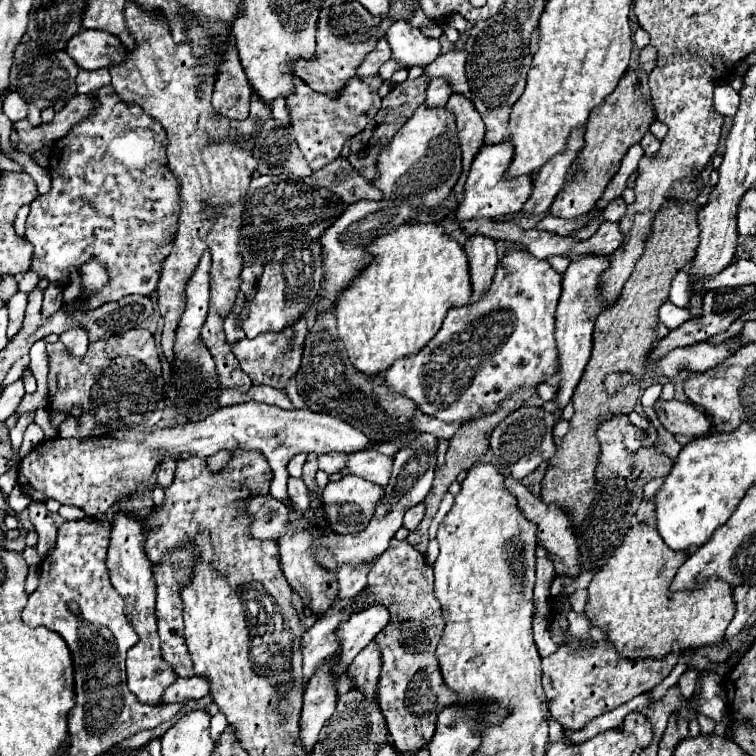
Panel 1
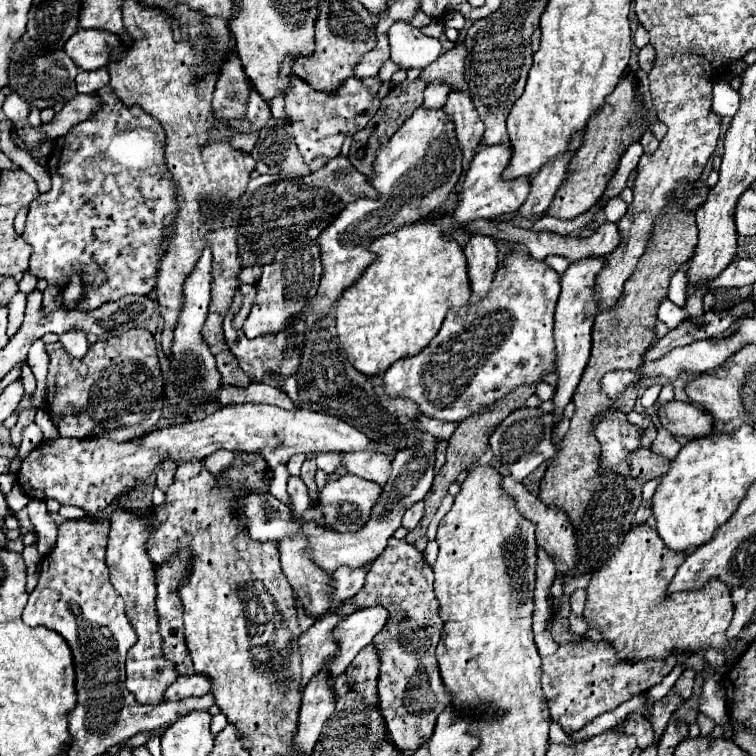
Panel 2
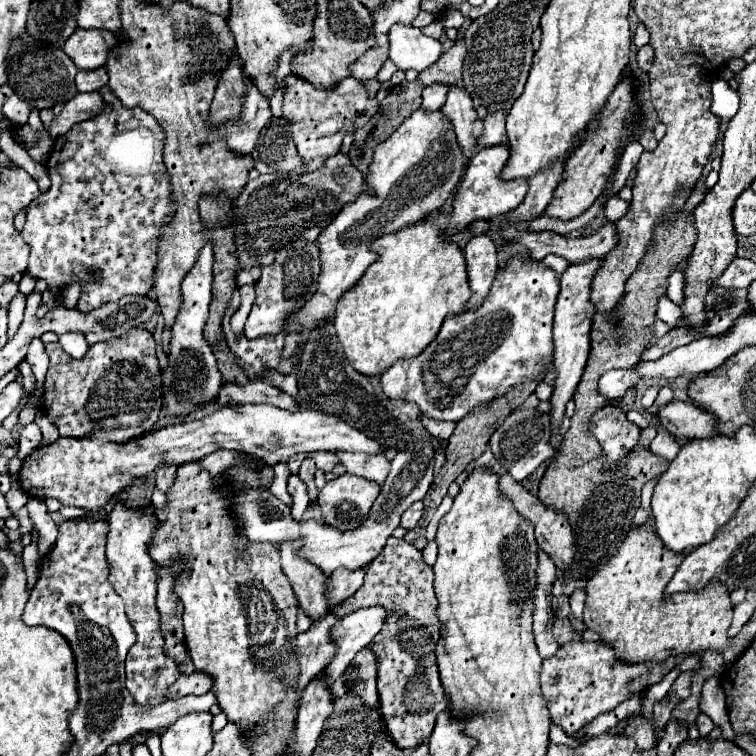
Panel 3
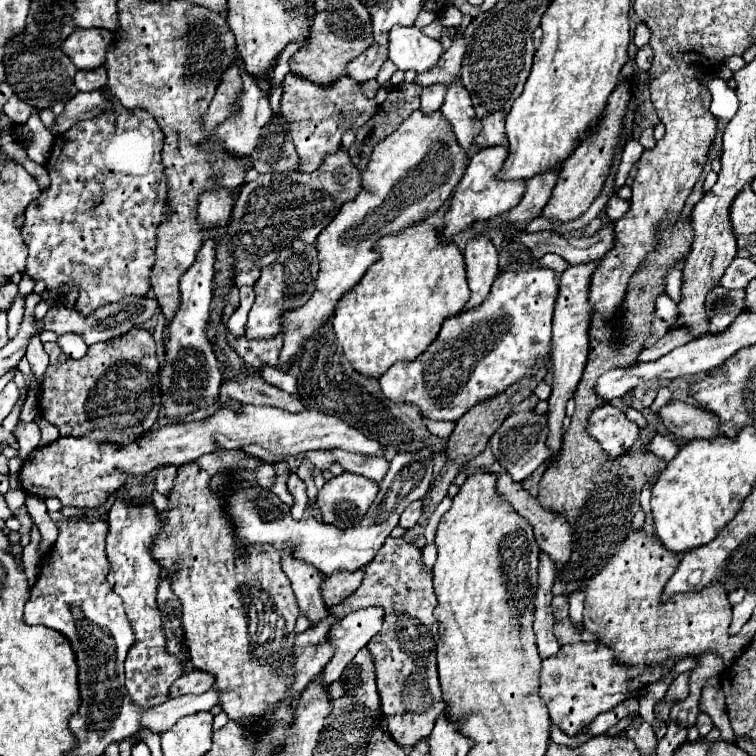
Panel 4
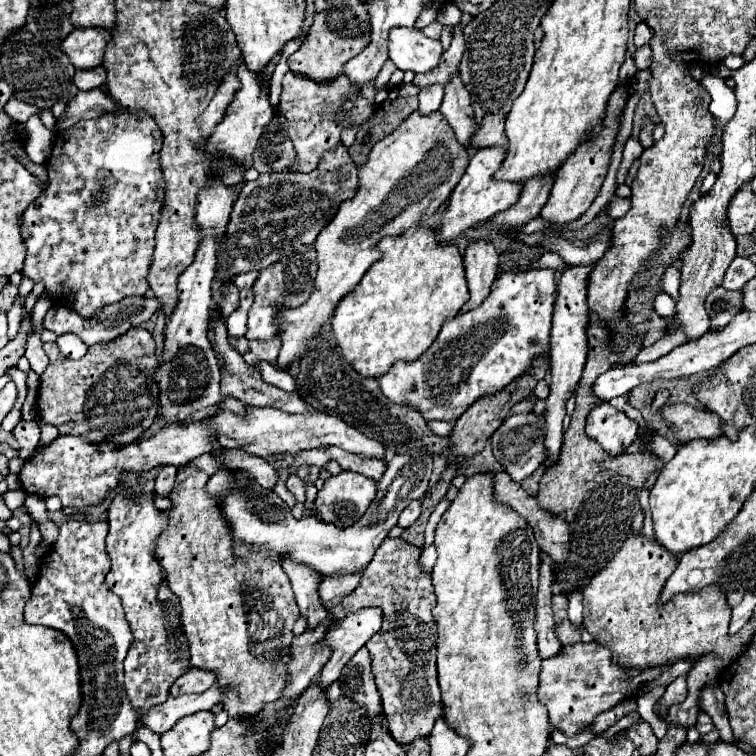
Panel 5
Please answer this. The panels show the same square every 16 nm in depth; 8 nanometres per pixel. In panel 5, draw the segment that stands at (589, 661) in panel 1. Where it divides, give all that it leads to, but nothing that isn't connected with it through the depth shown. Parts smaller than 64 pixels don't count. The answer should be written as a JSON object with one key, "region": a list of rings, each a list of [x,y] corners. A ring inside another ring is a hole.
{"region":[[[578,642],[562,646],[560,652],[548,660],[542,660],[538,698],[548,708],[550,724],[562,730],[566,736],[576,736],[580,730],[592,724],[592,720],[636,694],[646,682],[656,680],[672,664],[656,668],[640,668],[640,672],[624,672],[618,664],[612,664],[612,652],[598,642]]]}

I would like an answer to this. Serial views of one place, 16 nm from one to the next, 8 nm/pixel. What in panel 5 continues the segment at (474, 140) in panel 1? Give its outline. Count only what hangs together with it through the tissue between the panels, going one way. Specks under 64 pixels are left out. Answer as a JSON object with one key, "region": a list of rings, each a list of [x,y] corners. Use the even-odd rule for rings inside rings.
{"region":[[[454,76],[446,84],[446,96],[444,96],[444,102],[440,106],[440,112],[450,122],[450,126],[454,130],[456,138],[460,140],[460,144],[464,144],[466,150],[470,152],[472,132],[476,132],[476,128],[480,128],[480,124],[476,124],[476,120],[474,120],[472,100],[470,100],[468,90],[462,86],[460,76]]]}

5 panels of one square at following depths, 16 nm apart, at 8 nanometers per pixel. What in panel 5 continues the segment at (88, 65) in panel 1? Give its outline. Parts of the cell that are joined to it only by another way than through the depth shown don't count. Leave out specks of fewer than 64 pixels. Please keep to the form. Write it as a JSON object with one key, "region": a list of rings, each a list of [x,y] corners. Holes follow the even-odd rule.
{"region":[[[76,28],[60,46],[78,70],[90,70],[102,64],[110,32],[104,28]]]}

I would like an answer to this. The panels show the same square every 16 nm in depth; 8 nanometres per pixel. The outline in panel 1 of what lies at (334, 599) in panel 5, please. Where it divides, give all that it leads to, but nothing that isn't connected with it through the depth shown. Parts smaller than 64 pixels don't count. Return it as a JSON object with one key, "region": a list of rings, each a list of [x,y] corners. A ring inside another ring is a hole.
{"region":[[[374,560],[370,564],[358,564],[358,566],[346,564],[344,568],[338,568],[338,598],[336,600],[352,598],[360,592],[360,588],[366,588],[366,578],[368,578],[368,572],[372,570],[372,564],[374,564]]]}

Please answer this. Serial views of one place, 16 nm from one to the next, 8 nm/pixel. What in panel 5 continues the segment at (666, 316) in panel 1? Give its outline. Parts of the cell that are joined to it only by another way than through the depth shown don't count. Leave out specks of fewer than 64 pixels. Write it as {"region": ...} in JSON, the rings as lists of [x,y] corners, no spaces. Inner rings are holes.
{"region":[[[660,292],[660,294],[656,294],[654,310],[656,310],[656,314],[658,314],[660,318],[668,320],[668,316],[672,316],[672,312],[676,312],[676,302],[674,302],[668,294]]]}

